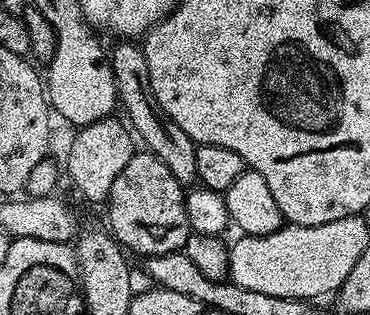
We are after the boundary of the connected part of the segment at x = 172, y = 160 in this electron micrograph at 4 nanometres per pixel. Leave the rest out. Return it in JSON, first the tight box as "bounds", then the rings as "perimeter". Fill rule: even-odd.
{"bounds":[108,41,198,185],"perimeter":[[[118,41],[114,47],[114,52],[109,52],[108,58],[110,68],[116,81],[118,90],[118,102],[121,110],[126,110],[125,118],[132,128],[133,134],[140,140],[141,146],[150,154],[156,156],[184,185],[194,185],[198,183],[196,173],[196,144],[164,109],[160,109],[160,101],[156,101],[156,93],[152,93],[152,80],[148,78],[148,61],[144,61],[144,53],[141,46],[134,41]]]}

